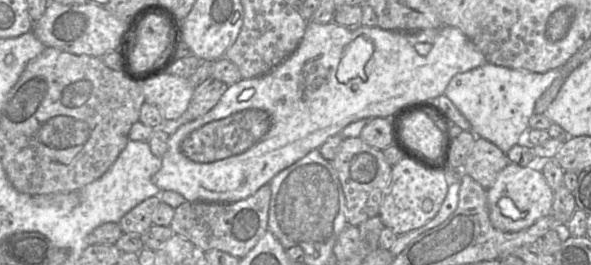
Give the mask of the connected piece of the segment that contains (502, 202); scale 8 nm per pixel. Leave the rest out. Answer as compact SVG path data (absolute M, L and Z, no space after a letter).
M540 161L534 166L509 163L487 189L487 199L492 226L499 231L511 233L526 229L540 218L551 214L554 191L540 170Z

